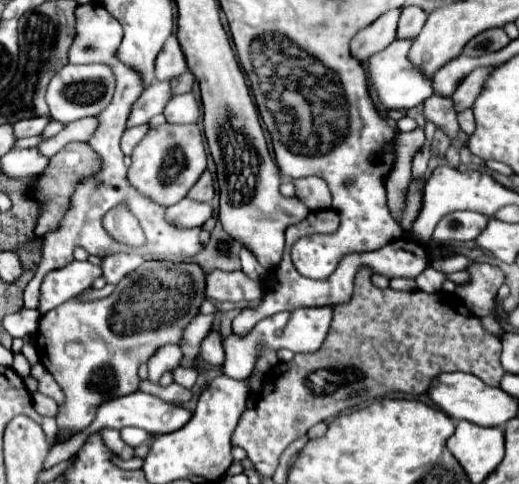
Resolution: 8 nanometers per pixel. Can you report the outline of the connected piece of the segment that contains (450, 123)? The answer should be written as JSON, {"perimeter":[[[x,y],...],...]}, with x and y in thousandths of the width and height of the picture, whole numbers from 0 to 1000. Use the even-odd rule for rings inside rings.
{"perimeter":[[[834,196],[830,205],[823,205],[815,213],[815,221],[819,221],[819,246],[830,246],[865,283],[881,279],[884,258],[881,258],[881,233],[873,225],[873,205],[869,200]]]}

